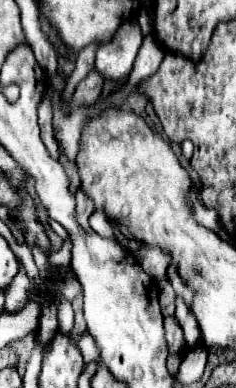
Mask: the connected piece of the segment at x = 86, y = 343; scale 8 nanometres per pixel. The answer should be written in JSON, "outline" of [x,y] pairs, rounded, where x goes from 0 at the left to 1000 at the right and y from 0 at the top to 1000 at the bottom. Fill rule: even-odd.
{"outline":[[[373,853],[339,869],[331,894],[339,894],[347,920],[356,920],[364,936],[381,936],[381,930],[424,930],[424,905],[415,905],[415,894],[407,894],[407,884],[398,884],[398,874],[390,874],[390,863],[381,863]]]}

